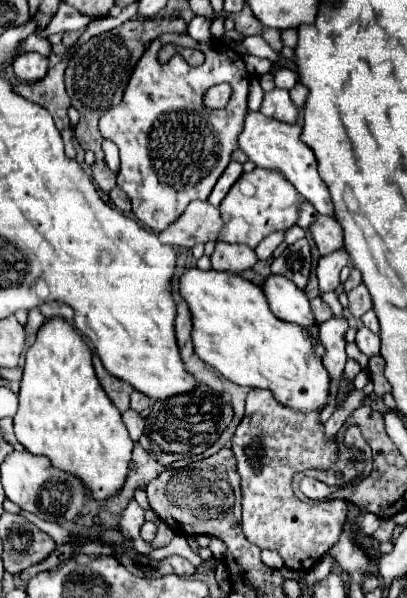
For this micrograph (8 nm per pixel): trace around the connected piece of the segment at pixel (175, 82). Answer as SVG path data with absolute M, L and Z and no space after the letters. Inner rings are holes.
M164 34L156 38L148 50L138 60L130 82L124 90L122 102L106 112L100 120L100 132L104 138L112 140L120 148L120 172L118 172L118 186L128 194L132 200L134 216L154 232L162 232L170 222L174 222L192 200L206 200L212 192L216 180L224 172L230 162L230 154L238 148L238 134L244 128L244 116L248 112L246 96L248 96L248 82L250 76L242 62L242 56L236 54L228 44L222 40L210 42L196 42L188 34ZM166 44L176 44L184 48L198 48L206 60L202 66L192 68L186 64L182 56L172 56L166 64L160 64L158 52ZM220 82L228 82L232 86L230 104L222 110L210 110L204 106L202 96L204 92Z

